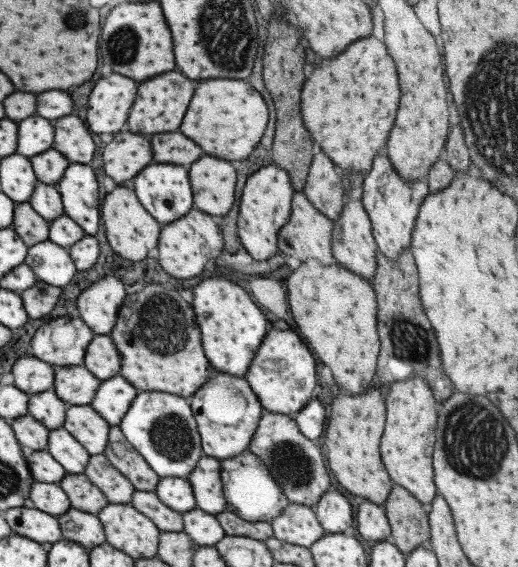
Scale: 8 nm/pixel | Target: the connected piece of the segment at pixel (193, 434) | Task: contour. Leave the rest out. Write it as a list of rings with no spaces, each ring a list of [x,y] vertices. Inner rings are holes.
[[[137,393],[118,427],[130,444],[160,478],[185,478],[203,455],[196,421],[186,399],[170,393]]]

